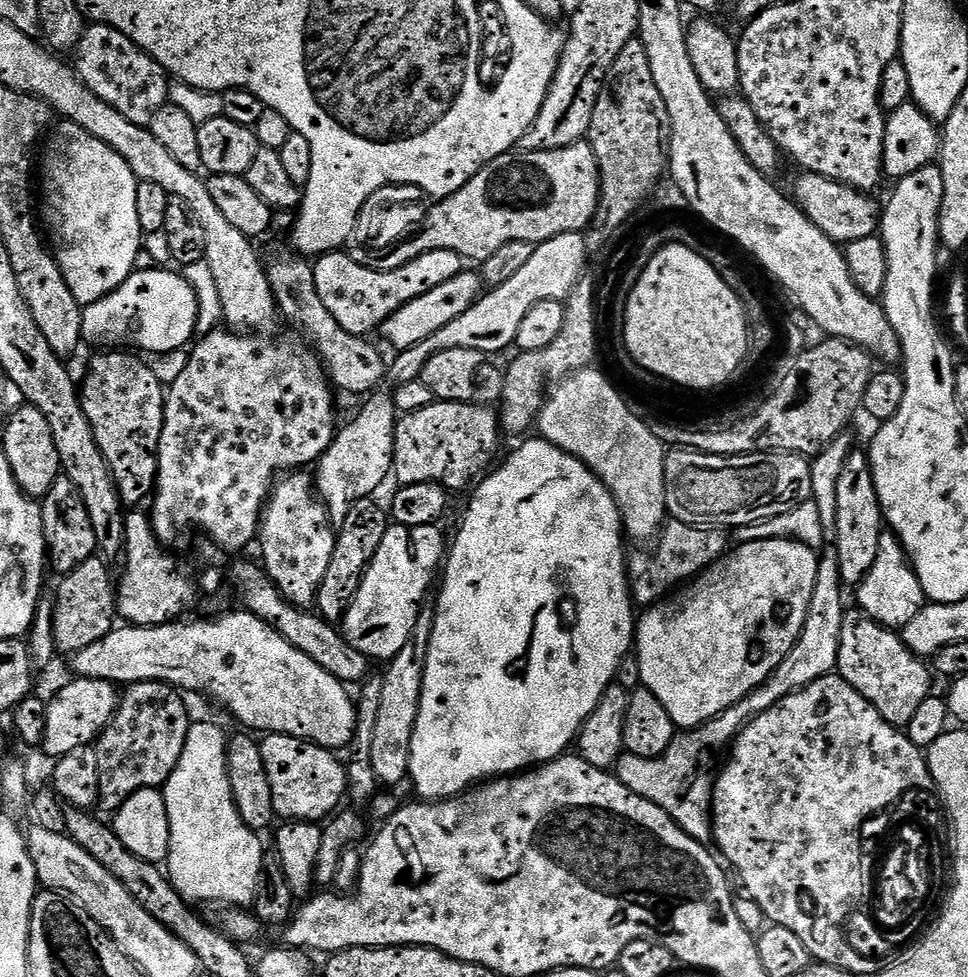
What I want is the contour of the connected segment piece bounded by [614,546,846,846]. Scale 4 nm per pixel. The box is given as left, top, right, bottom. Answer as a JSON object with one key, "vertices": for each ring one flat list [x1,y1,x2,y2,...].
{"vertices":[[835,547,823,549,816,566,816,581,814,594,810,598,810,610,806,614,806,622,802,626,802,634,796,639,796,645,782,658,782,662,746,698,742,698,734,706,722,710,713,720,708,720,699,728,689,728,677,731,670,746,661,756,642,758,638,754,625,751,616,764,614,775,617,780,634,794,654,802,676,823,690,838,699,844,708,846,714,840,714,825,712,822,712,795,716,789,716,780,720,777,722,761,736,737,748,727,748,721,758,718,770,706,782,702,791,692,802,690,823,676,831,676,837,671,838,646,842,638,842,622,846,605,844,591,846,585,840,579,840,566]]}

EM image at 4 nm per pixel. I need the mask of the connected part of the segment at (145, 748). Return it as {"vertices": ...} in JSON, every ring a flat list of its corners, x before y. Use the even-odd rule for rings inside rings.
{"vertices":[[138,682,127,685,123,689,116,718,100,735,94,747,98,754,98,770,100,771,100,802,99,807,105,808,108,814,114,814,134,794,143,788,163,789,168,783,170,774,178,766,178,758,182,758,182,750,186,746,186,734,190,717,184,705,185,697,170,684,154,682]]}

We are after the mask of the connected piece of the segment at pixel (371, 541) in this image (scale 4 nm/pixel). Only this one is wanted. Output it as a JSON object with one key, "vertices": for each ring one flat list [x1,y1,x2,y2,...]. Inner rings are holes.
{"vertices":[[375,499,358,500,350,506,346,520,338,527,334,558,330,558,330,570,326,570,326,578,316,595,315,607,319,615,333,622,343,621,348,608,360,589,362,578,374,558,378,554,378,546,382,546,382,538,386,538,386,530,390,527,390,516,375,504]]}

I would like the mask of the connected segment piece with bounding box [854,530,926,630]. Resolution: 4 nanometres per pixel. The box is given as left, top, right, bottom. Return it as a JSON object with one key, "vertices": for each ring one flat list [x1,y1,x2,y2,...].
{"vertices":[[885,530,878,538,878,558,874,558,870,574,866,574,861,584,855,585,854,592,857,602,860,603,857,604,859,611,868,613,873,620,893,630,902,630,906,622,911,622,926,603,922,582,912,568,908,551,891,530]]}

